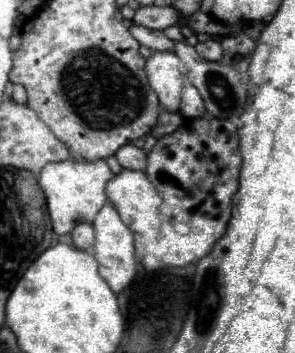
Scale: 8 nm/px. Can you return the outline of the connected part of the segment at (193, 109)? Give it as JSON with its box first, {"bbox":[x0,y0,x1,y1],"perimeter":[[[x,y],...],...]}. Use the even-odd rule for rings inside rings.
{"bbox":[181,82,205,118],"perimeter":[[[191,82],[185,84],[183,94],[181,94],[181,114],[185,118],[201,118],[201,116],[205,116],[203,98],[199,96],[197,88],[191,86]]]}

